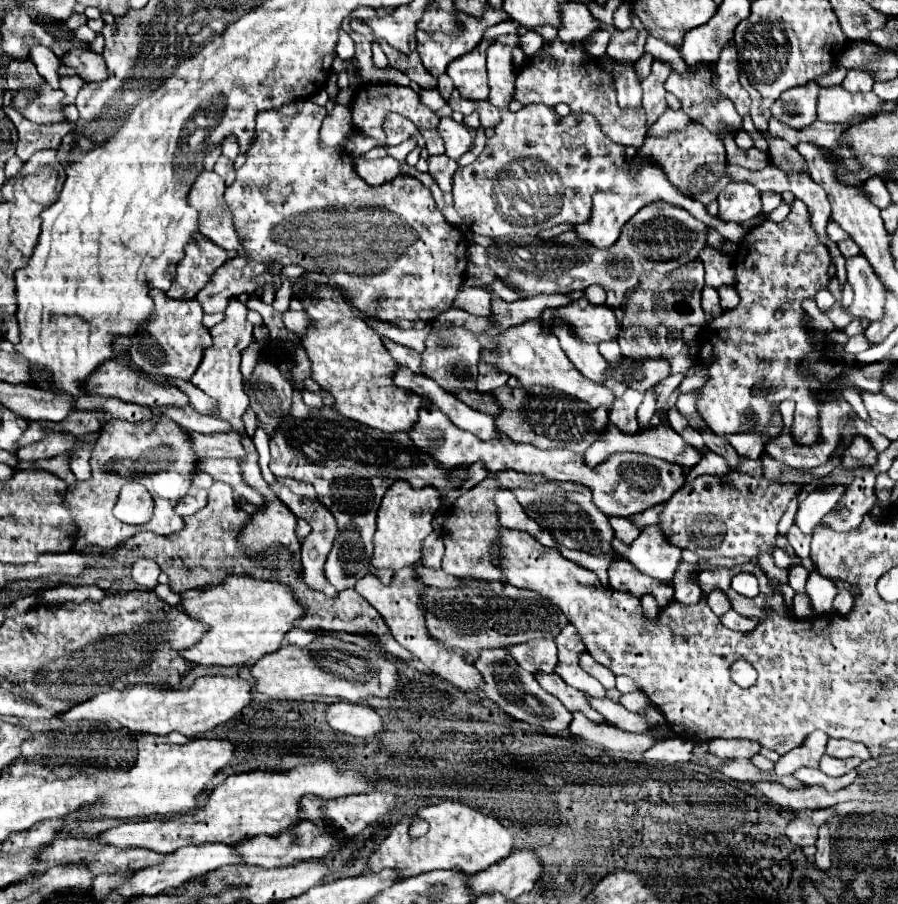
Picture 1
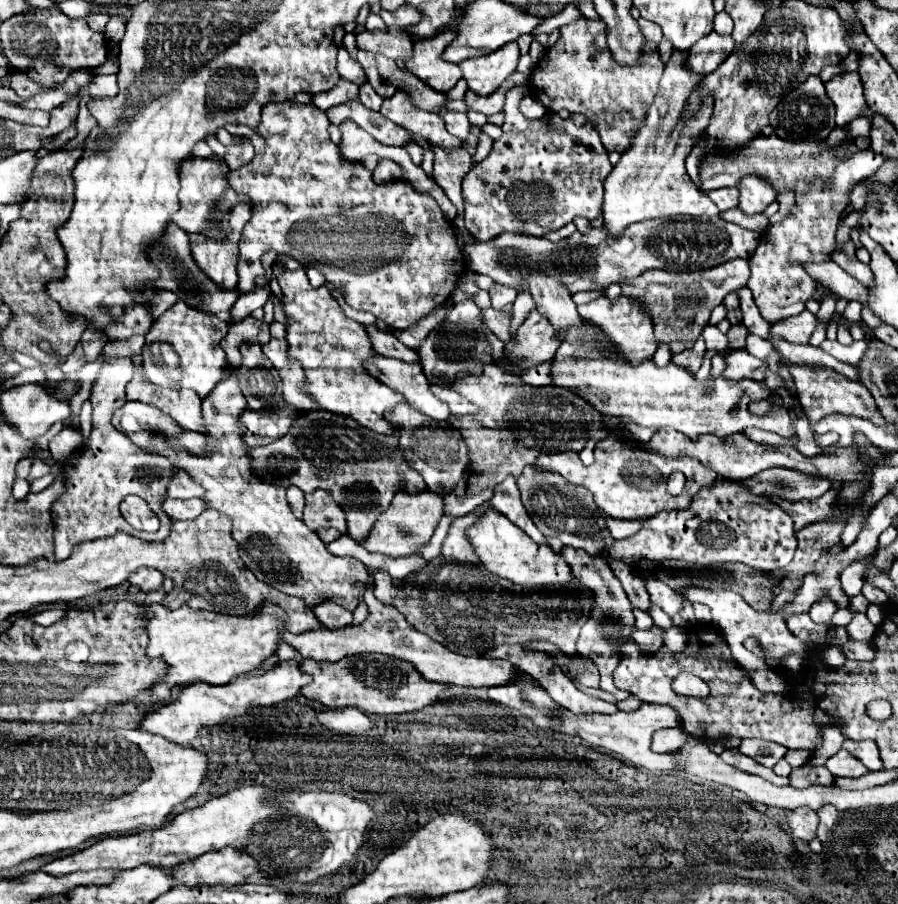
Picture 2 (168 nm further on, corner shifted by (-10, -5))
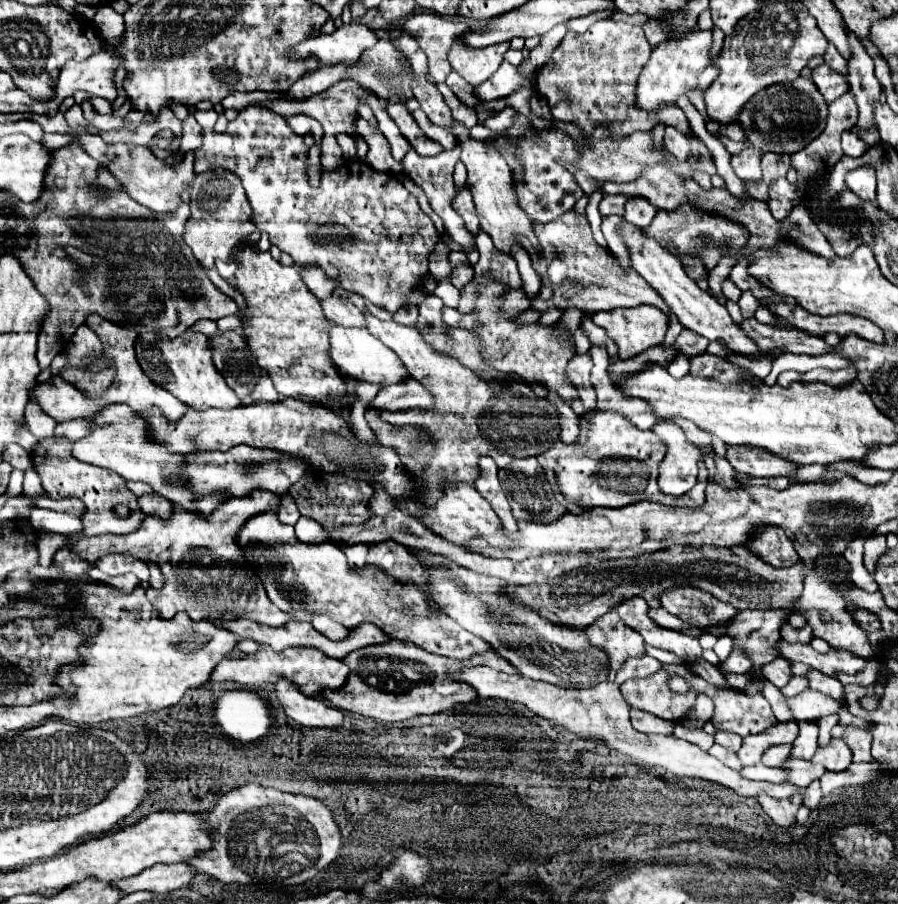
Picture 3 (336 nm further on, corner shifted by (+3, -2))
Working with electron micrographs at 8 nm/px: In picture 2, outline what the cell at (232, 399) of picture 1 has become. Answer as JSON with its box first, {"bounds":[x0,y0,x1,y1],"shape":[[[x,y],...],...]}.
{"bounds":[144,318,372,608],"shape":[[[244,318],[242,322],[230,324],[228,336],[224,338],[224,352],[228,356],[228,370],[222,382],[212,390],[208,398],[202,400],[202,416],[204,416],[204,434],[208,436],[206,458],[192,458],[190,452],[168,446],[162,436],[154,438],[156,442],[144,448],[148,454],[166,456],[172,462],[174,470],[184,470],[192,480],[204,486],[204,496],[200,498],[206,508],[220,512],[232,520],[232,538],[238,542],[238,554],[248,570],[256,574],[260,582],[288,594],[302,598],[308,608],[314,608],[326,600],[356,600],[354,586],[372,584],[368,570],[364,564],[352,556],[334,556],[328,552],[326,544],[312,532],[302,520],[294,518],[288,508],[286,492],[282,486],[272,486],[260,482],[250,470],[250,460],[246,456],[248,446],[242,442],[240,434],[240,414],[246,410],[246,398],[238,386],[238,370],[242,362],[240,344],[266,344],[270,340],[268,324],[258,322],[254,318]]]}

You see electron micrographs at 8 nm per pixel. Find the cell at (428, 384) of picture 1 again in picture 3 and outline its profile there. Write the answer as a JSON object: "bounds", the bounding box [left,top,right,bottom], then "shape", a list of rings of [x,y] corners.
{"bounds":[329,325,407,389],"shape":[[[333,325],[329,337],[331,337],[331,347],[329,347],[331,359],[335,361],[339,371],[349,375],[353,381],[371,383],[377,385],[379,389],[391,385],[403,385],[407,381],[407,369],[403,367],[403,363],[399,363],[397,355],[389,347],[385,347],[377,337],[373,337],[367,329],[347,329]]]}

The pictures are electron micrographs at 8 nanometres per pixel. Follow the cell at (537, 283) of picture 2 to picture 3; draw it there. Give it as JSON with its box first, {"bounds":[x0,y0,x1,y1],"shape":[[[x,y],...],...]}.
{"bounds":[453,123,535,255],"shape":[[[455,123],[453,135],[461,143],[461,161],[467,167],[467,183],[471,185],[471,191],[473,191],[473,199],[475,199],[479,221],[481,221],[481,231],[485,231],[493,239],[497,251],[501,251],[505,255],[511,255],[513,245],[517,245],[515,233],[525,235],[531,243],[535,243],[535,233],[531,229],[531,221],[515,205],[515,195],[511,189],[511,185],[513,185],[511,167],[507,165],[507,161],[497,151],[487,147],[485,141],[473,141],[469,137],[469,131],[461,123]]]}

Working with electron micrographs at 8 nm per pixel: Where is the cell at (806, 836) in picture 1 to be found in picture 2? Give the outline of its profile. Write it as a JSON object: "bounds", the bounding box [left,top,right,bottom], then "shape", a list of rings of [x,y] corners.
{"bounds":[786,806,818,842],"shape":[[[804,806],[804,808],[796,808],[796,810],[788,810],[786,812],[786,822],[792,830],[792,836],[810,842],[816,836],[816,826],[818,826],[818,814]]]}

